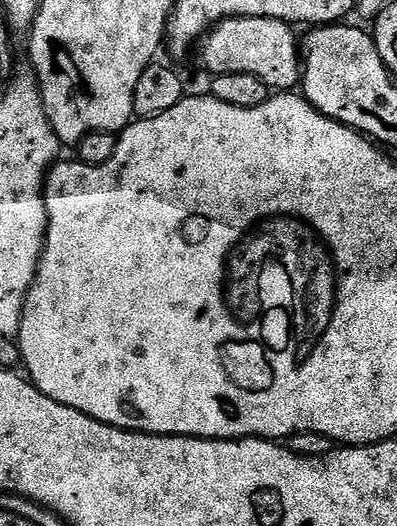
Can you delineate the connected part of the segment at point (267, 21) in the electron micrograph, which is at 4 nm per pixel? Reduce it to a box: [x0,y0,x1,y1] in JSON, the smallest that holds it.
[198,18,301,92]

